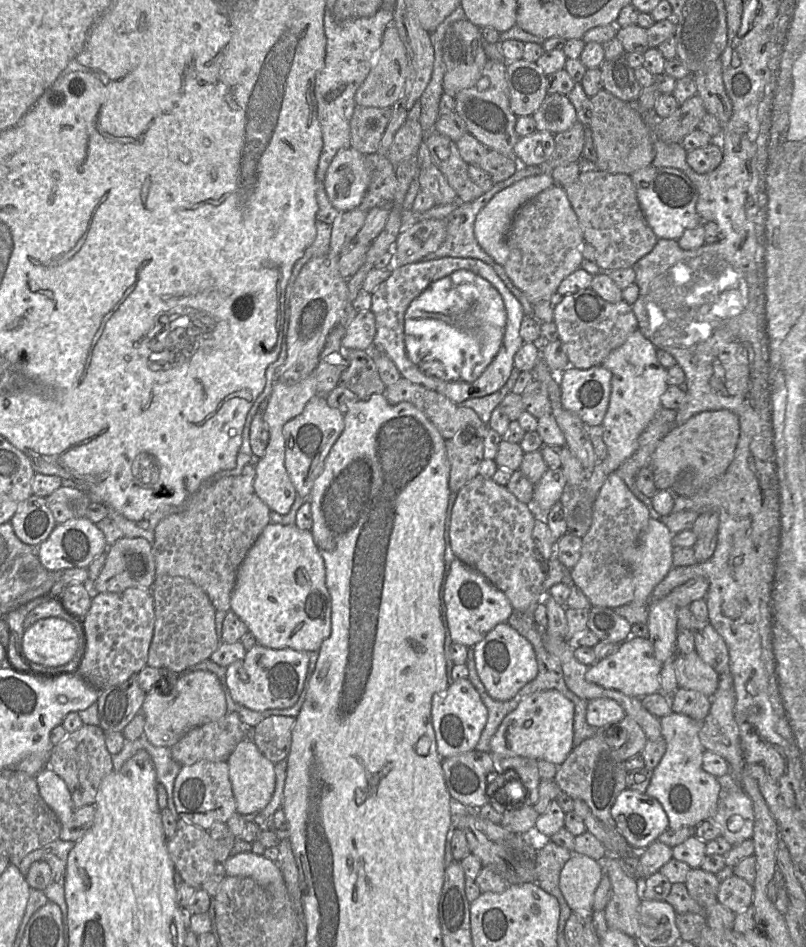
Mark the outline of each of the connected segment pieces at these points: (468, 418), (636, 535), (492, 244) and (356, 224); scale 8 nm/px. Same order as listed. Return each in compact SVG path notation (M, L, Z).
M401 377L395 384L386 387L383 395L390 404L398 404L400 402L409 402L413 404L428 417L445 440L452 439L459 432L465 432L467 428L475 433L475 436L480 438L485 438L488 432L488 424L481 421L474 410L462 407L449 400L443 394L419 384L412 383L404 377Z
M614 472L609 474L607 478L605 479L605 482L603 486L601 487L597 495L597 498L593 504L592 523L586 535L582 538L582 548L581 548L581 555L580 555L579 561L570 570L570 575L571 575L573 584L577 586L584 593L584 595L587 597L592 607L605 607L605 608L614 609L614 608L629 604L633 600L633 597L634 597L633 577L632 577L632 573L629 566L623 560L623 553L626 549L634 548L635 546L638 545L641 536L643 535L644 531L647 528L649 519L650 519L650 516L649 516L647 507L633 495L633 493L629 490L629 488L624 483L624 481Z
M549 172L522 179L497 193L478 213L474 224L474 235L482 249L499 265L504 266L509 258L507 236L513 218L521 206L539 193L555 185Z
M360 208L340 213L331 225L329 253L340 256L355 241L366 216L367 213Z

